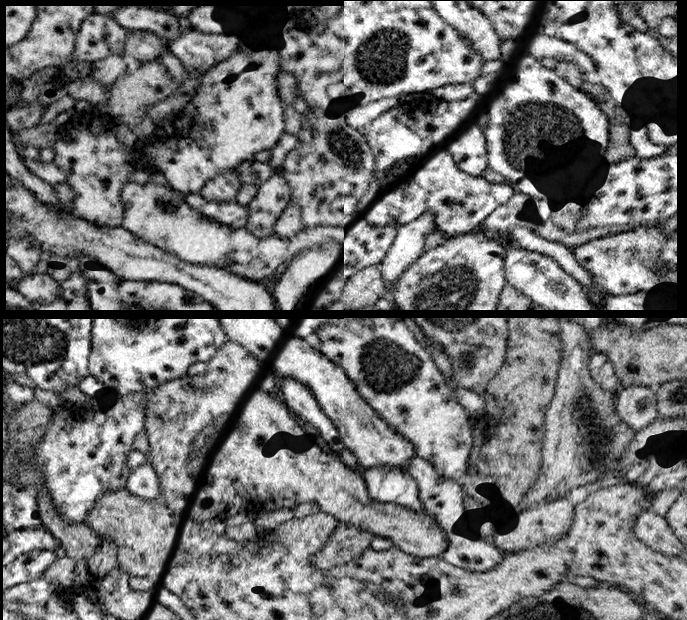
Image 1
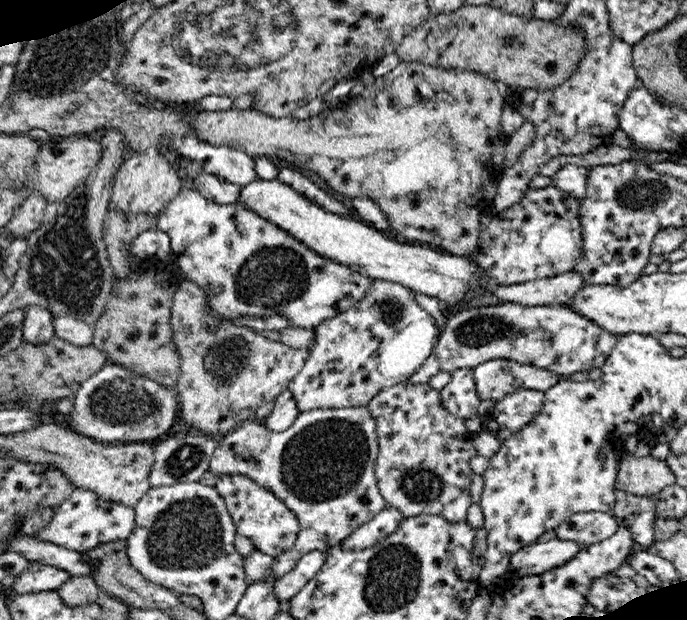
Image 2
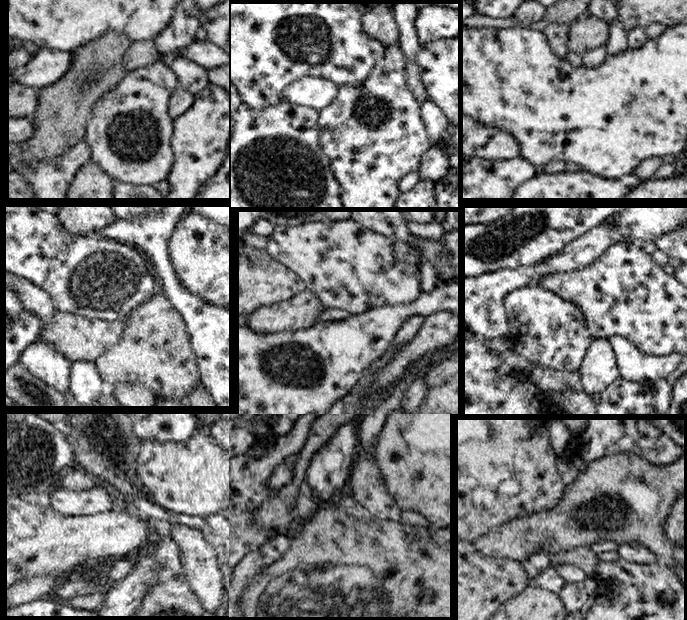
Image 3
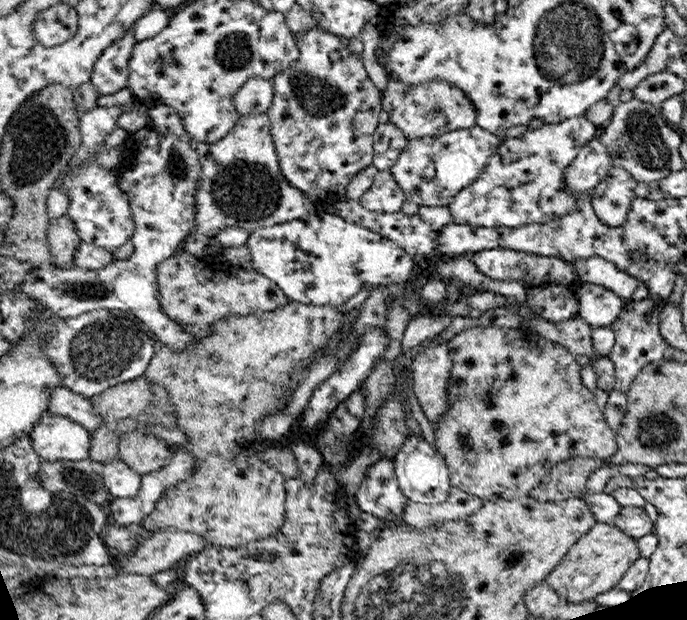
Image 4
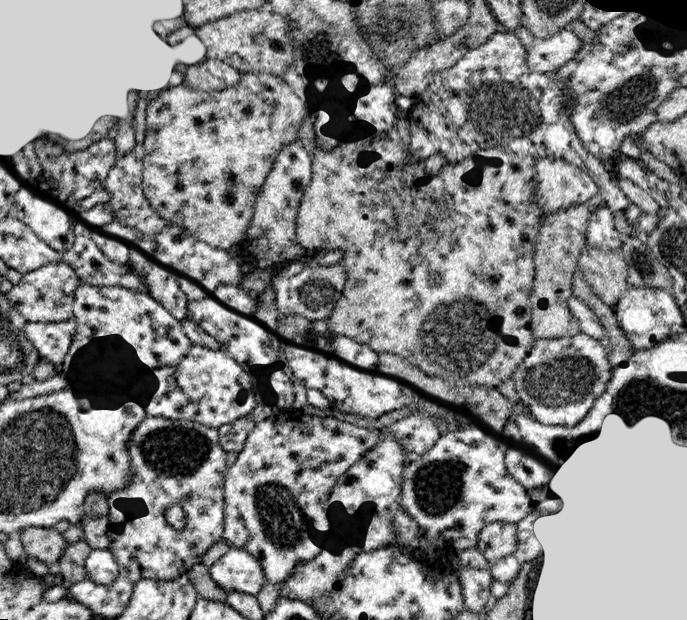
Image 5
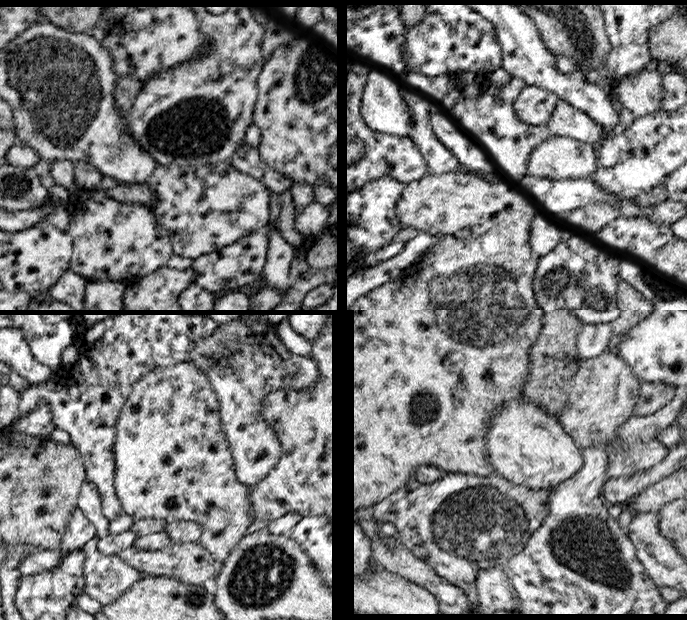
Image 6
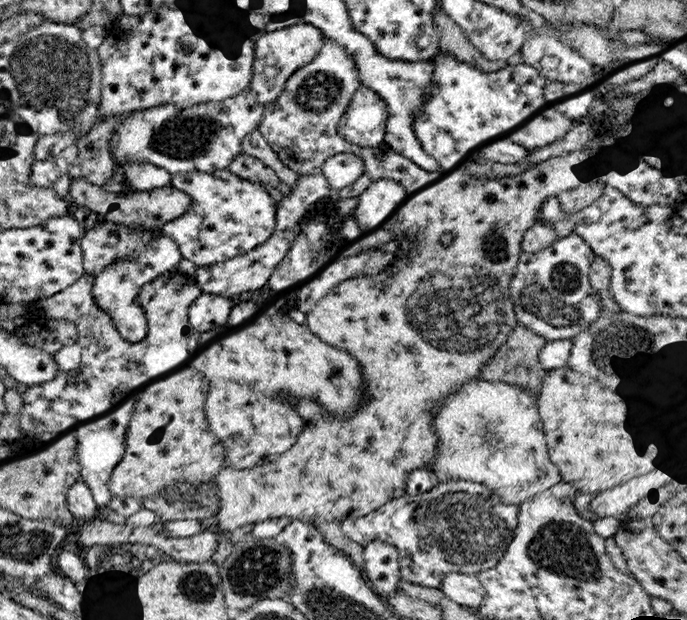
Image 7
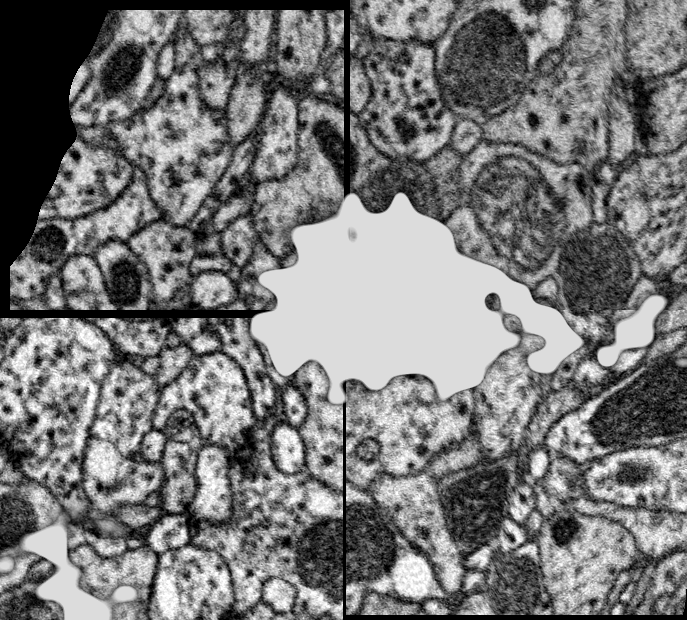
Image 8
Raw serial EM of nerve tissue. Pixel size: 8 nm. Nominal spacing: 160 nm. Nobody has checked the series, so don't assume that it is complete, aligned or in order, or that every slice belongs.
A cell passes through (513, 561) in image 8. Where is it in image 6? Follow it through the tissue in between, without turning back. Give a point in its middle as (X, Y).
(107, 577)

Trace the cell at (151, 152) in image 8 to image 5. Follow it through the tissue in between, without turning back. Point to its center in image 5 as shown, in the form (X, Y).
(456, 487)

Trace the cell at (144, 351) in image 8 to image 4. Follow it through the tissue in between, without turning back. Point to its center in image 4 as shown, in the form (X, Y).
(345, 14)

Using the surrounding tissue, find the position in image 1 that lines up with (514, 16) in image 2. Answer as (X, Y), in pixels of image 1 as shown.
(103, 552)

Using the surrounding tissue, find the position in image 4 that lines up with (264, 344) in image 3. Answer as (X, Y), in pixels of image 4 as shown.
(265, 360)

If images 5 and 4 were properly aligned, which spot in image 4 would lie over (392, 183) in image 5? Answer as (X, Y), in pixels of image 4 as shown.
(349, 454)

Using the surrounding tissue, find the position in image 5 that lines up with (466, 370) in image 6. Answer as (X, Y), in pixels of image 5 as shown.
(456, 264)

